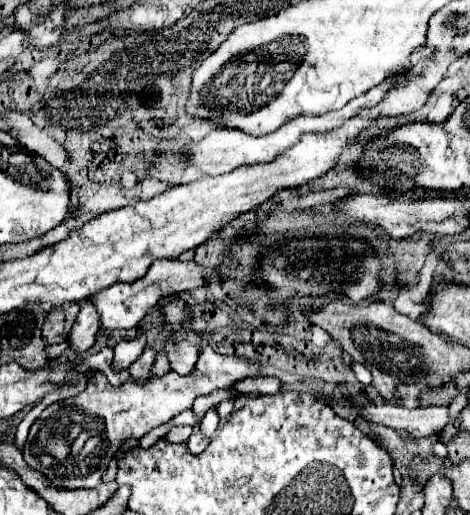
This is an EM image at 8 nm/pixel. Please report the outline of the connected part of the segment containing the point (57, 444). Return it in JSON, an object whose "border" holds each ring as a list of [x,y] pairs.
{"border":[[[209,345],[201,347],[201,355],[199,355],[199,361],[197,361],[197,367],[189,375],[179,375],[175,371],[169,371],[167,375],[157,377],[157,379],[145,379],[145,381],[129,379],[121,387],[116,387],[111,385],[100,371],[91,369],[95,373],[95,377],[93,377],[93,381],[87,382],[86,389],[80,392],[77,398],[53,403],[51,407],[45,409],[43,417],[37,419],[31,425],[29,437],[27,437],[25,447],[23,447],[23,457],[29,463],[29,467],[41,471],[53,485],[59,485],[59,487],[65,487],[65,489],[97,487],[97,485],[103,483],[101,477],[103,477],[109,461],[113,459],[115,451],[121,447],[123,441],[141,439],[151,429],[155,429],[159,425],[165,425],[169,419],[173,419],[181,411],[191,409],[191,405],[193,405],[193,401],[197,397],[209,395],[215,389],[233,387],[237,381],[257,375],[259,369],[261,369],[261,363],[255,361],[255,359],[239,357],[239,355],[219,355]]]}

